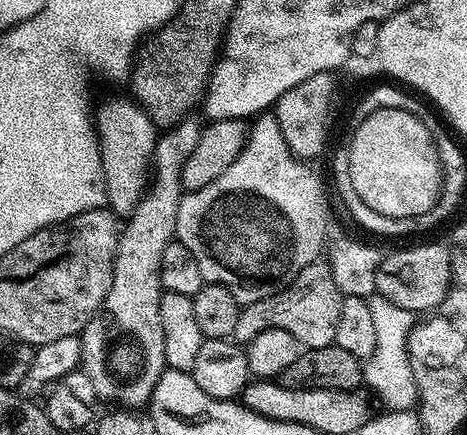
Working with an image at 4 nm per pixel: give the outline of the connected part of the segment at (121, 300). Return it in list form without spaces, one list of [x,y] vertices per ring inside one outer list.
[[[187,120],[178,123],[177,126],[171,126],[159,137],[158,141],[154,143],[154,160],[152,163],[152,181],[146,191],[145,196],[140,200],[140,204],[136,204],[136,208],[128,216],[130,222],[127,226],[121,227],[118,236],[118,247],[116,248],[116,257],[114,257],[114,271],[112,272],[112,284],[108,288],[108,296],[102,302],[102,309],[86,323],[80,335],[80,343],[82,345],[82,357],[80,361],[81,373],[88,376],[88,380],[92,382],[95,399],[106,402],[116,402],[112,404],[121,404],[126,408],[142,408],[147,405],[152,396],[152,392],[156,388],[156,380],[160,380],[162,373],[168,369],[166,361],[164,360],[164,328],[160,328],[160,296],[163,294],[162,281],[160,280],[160,256],[164,256],[164,248],[166,243],[175,237],[174,229],[176,228],[177,206],[180,204],[182,195],[182,165],[184,160],[188,160],[188,156],[192,156],[192,148],[196,148],[196,140],[200,140],[202,135],[202,126],[196,124],[193,126],[193,121]]]

